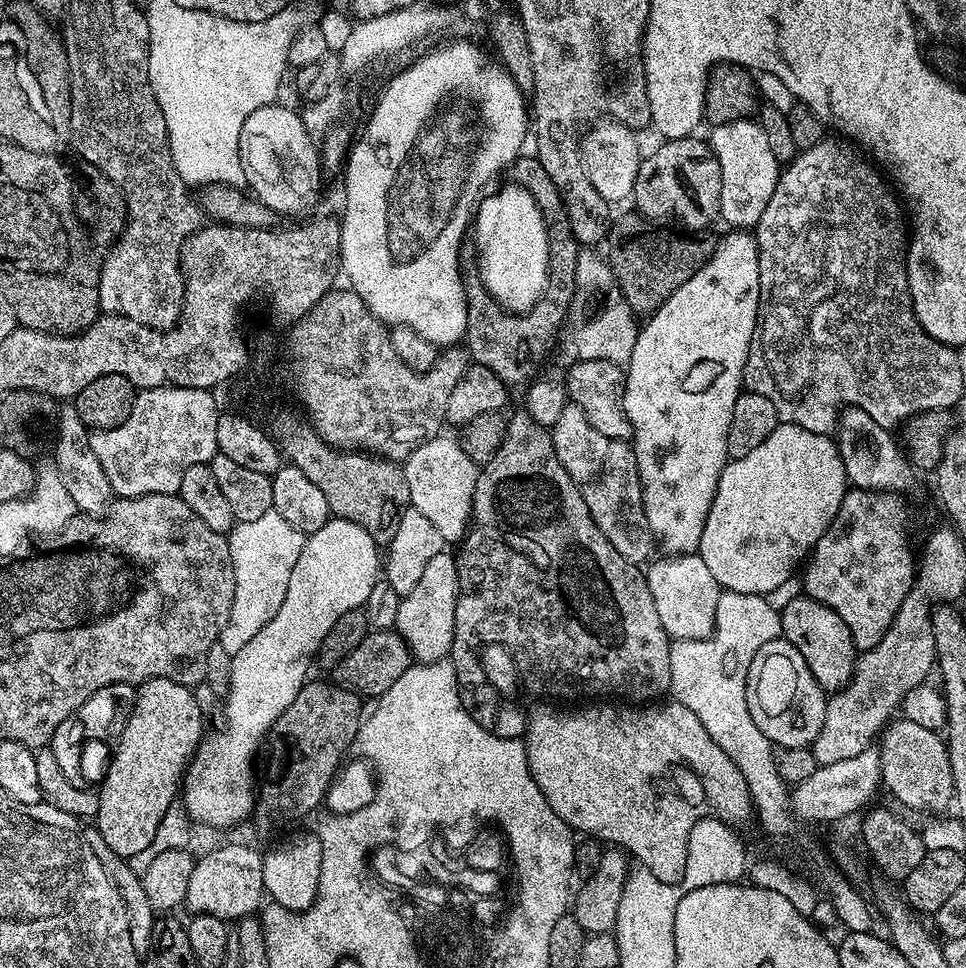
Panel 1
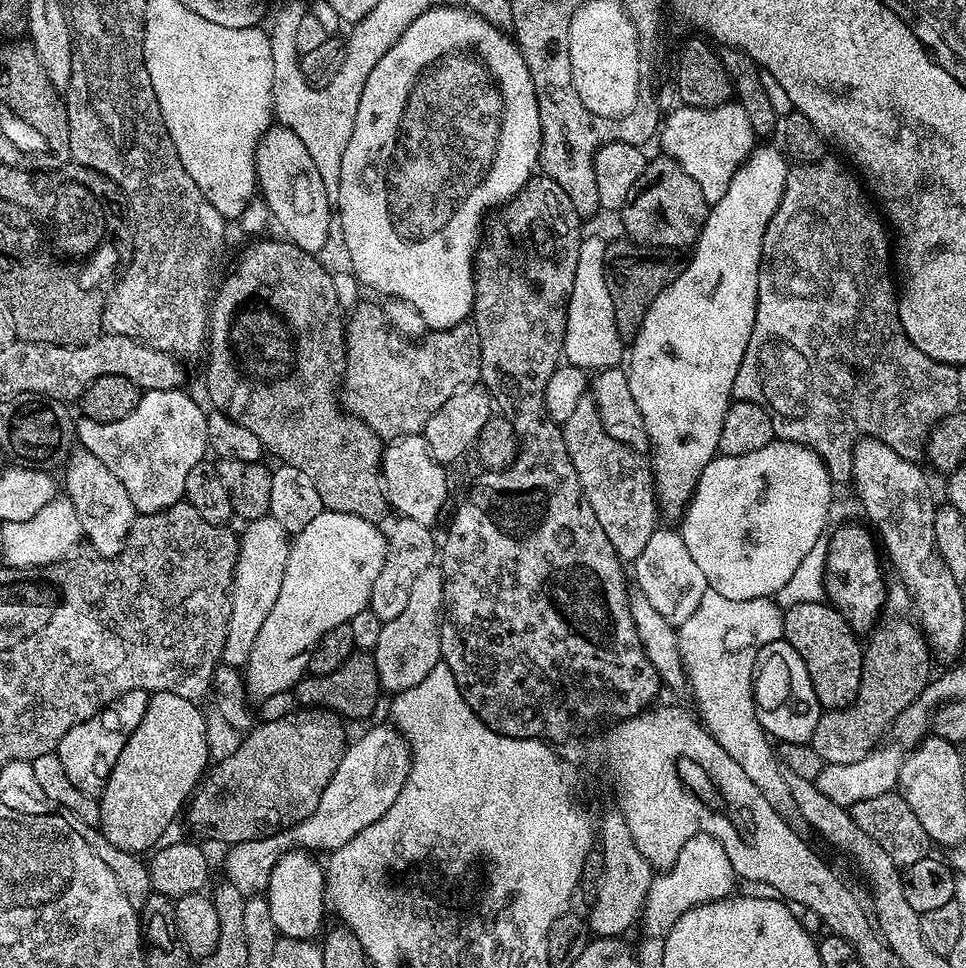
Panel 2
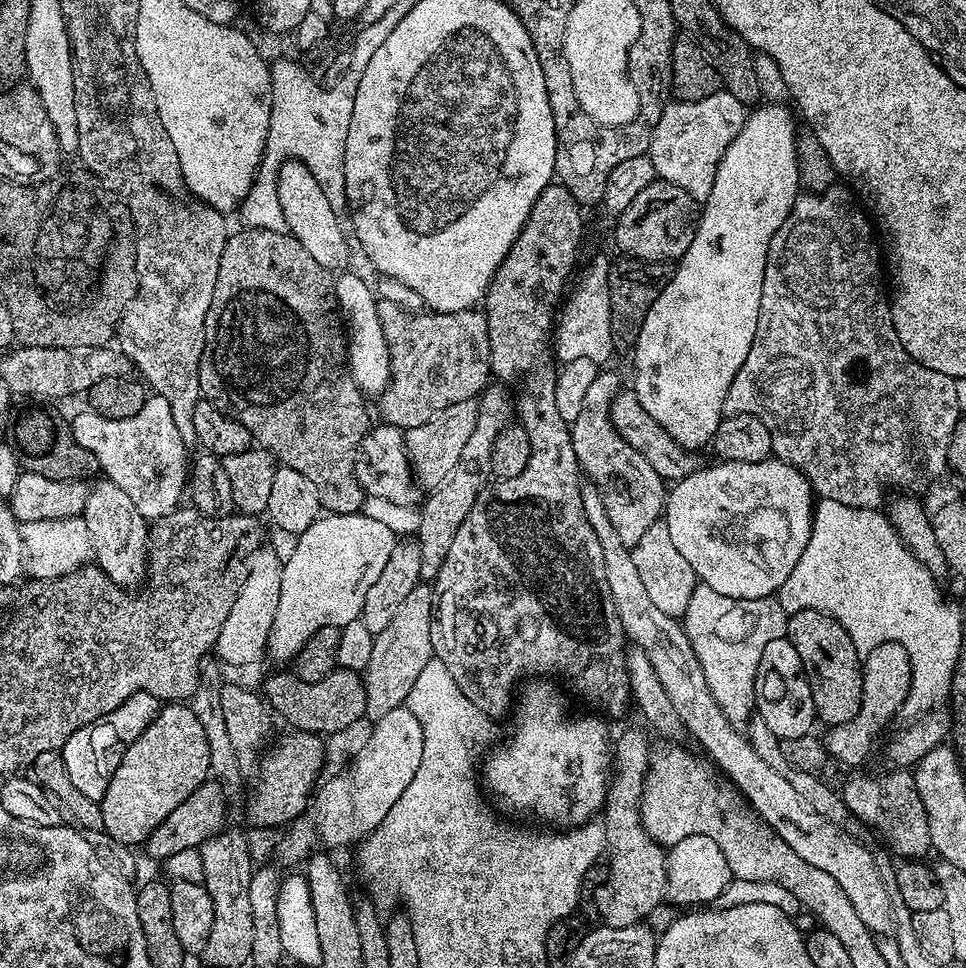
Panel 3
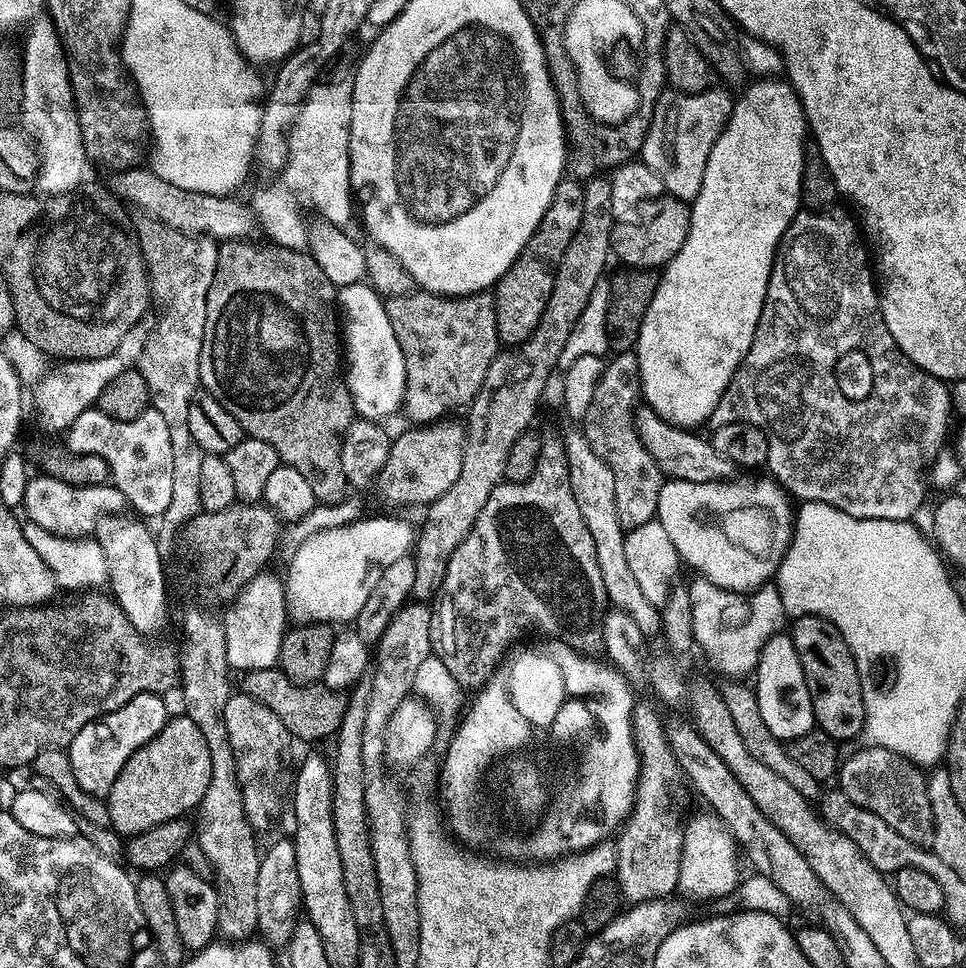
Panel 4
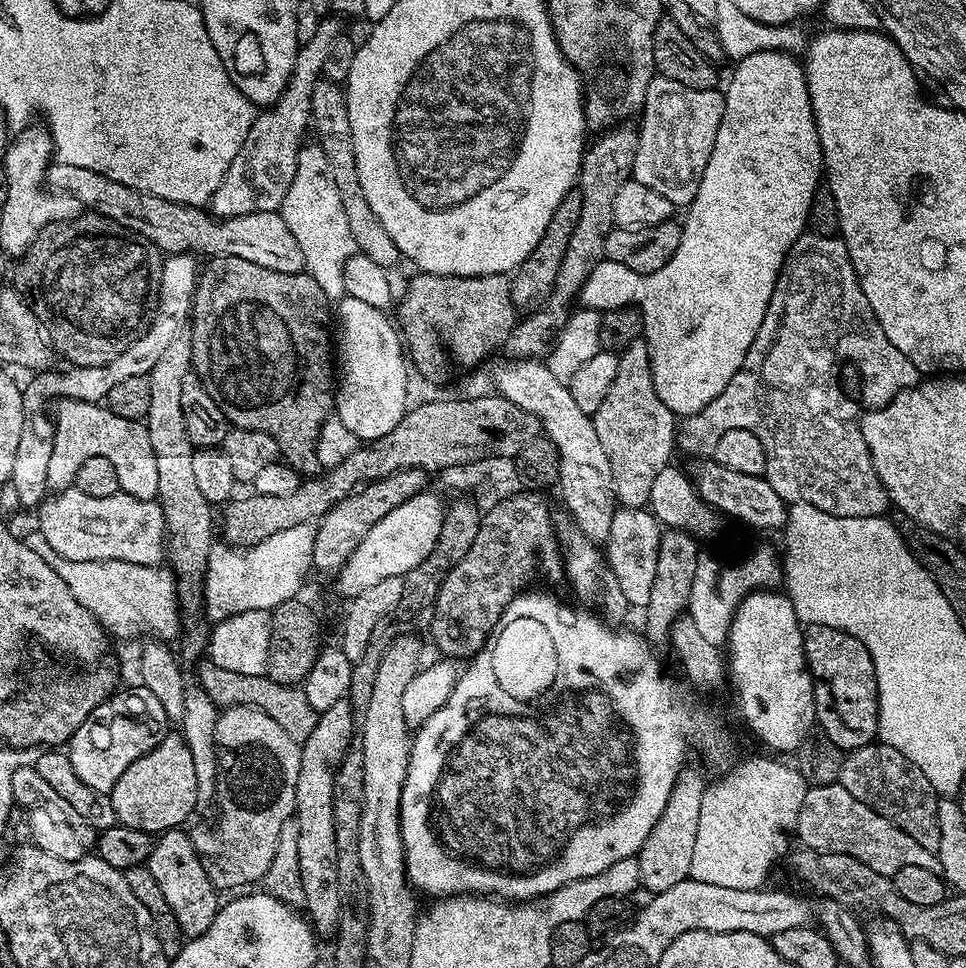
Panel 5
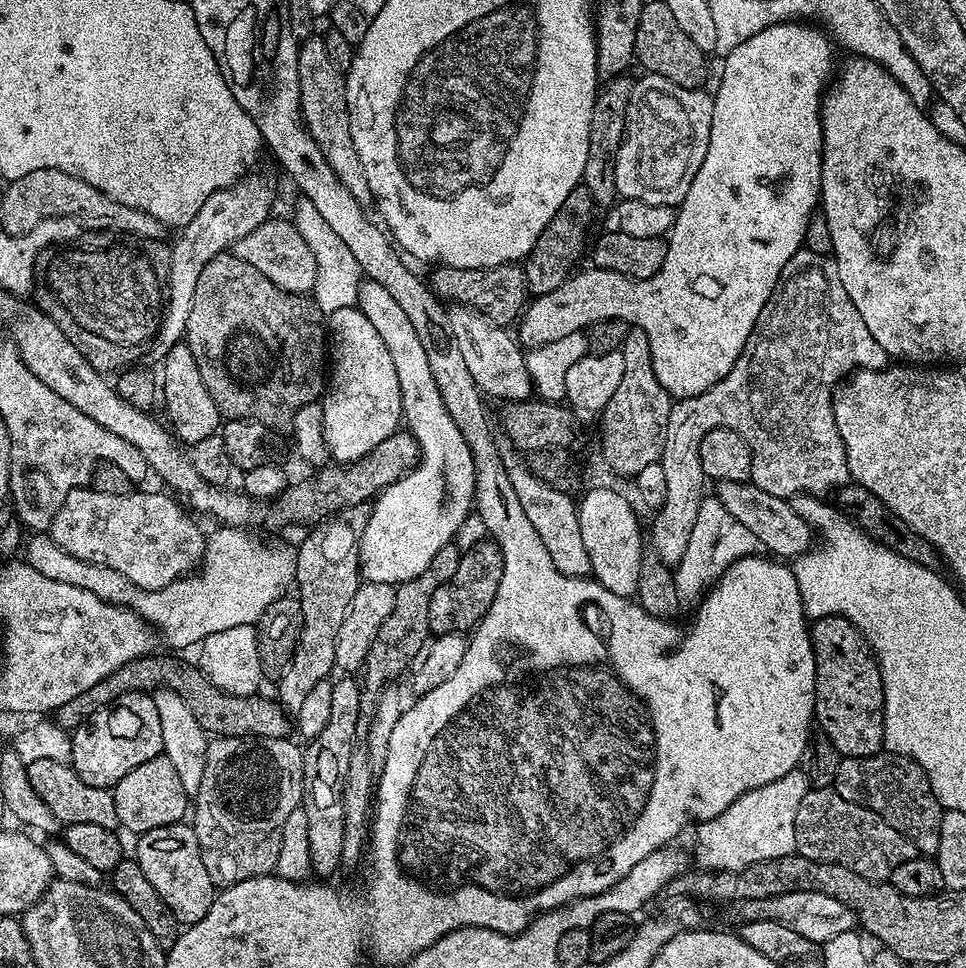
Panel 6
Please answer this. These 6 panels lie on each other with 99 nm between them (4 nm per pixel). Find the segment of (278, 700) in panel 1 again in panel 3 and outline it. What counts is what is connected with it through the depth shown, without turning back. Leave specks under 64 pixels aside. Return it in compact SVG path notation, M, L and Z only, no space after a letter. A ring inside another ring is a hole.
M324 514L306 531L299 533L297 540L300 541L293 546L292 553L283 561L282 590L278 594L278 610L274 610L274 626L270 626L268 635L266 652L269 657L272 655L276 660L295 661L309 638L318 630L322 630L322 626L341 629L350 622L359 620L362 602L366 602L366 593L369 592L370 586L374 586L374 582L378 582L378 574L382 574L390 558L390 550L394 550L398 539L397 533L392 533L390 525L364 515Z

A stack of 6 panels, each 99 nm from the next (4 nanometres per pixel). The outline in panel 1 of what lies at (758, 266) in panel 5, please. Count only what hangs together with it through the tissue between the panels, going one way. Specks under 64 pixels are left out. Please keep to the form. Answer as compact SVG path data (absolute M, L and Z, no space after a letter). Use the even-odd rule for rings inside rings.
M728 230L724 237L716 240L716 249L712 257L704 263L702 270L690 278L690 282L682 282L670 298L651 313L643 321L637 331L634 342L634 354L626 365L624 377L624 409L626 418L632 427L631 445L638 462L638 474L642 482L642 502L646 510L646 522L652 531L655 547L669 557L686 556L695 553L700 547L702 530L706 524L706 514L710 514L710 506L714 502L714 494L718 490L718 478L730 457L728 455L728 431L730 430L730 414L734 414L734 402L740 397L744 383L744 367L750 350L750 338L754 334L754 326L758 318L758 302L760 301L760 287L758 286L758 250L756 238L748 230Z

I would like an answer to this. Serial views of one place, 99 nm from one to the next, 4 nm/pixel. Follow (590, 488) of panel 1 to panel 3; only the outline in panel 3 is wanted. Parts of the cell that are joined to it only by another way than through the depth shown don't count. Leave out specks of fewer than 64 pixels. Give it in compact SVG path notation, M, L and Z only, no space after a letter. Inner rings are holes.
M608 370L597 371L594 383L588 387L583 399L582 410L570 425L572 445L581 473L587 479L589 476L592 479L589 481L600 491L606 506L606 518L610 518L614 534L631 546L661 519L666 503L666 481L657 474L654 466L650 466L650 462L646 462L646 458L642 458L642 454L638 454L638 450L634 450L634 446L630 446L630 442L626 442L626 438L622 438L622 434L618 434L618 430L614 430L610 406L622 384L618 373L604 371Z

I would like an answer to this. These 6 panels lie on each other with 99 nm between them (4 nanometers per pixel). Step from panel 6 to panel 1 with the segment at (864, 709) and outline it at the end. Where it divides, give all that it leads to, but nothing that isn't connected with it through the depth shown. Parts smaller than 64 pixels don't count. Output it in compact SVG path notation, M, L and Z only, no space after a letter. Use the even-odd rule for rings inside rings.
M806 594L794 597L786 607L779 609L779 613L781 637L788 640L802 658L806 658L806 666L810 666L810 674L814 674L820 689L831 694L844 688L854 674L858 655L850 626L846 626L830 606L811 600Z

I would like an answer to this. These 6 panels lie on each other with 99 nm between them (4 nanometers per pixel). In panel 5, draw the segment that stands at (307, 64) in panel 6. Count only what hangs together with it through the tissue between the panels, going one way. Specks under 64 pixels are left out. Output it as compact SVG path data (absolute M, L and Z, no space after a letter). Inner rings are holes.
M320 78L313 88L313 102L311 112L311 123L316 137L317 143L321 150L326 154L327 162L331 166L331 174L334 176L335 186L338 188L339 197L342 201L342 208L346 213L347 222L350 225L352 235L354 235L357 251L368 258L378 262L383 268L389 270L395 269L397 262L401 261L400 251L397 250L394 240L390 238L386 228L382 226L382 222L378 221L378 216L374 214L374 210L370 210L370 204L366 201L366 194L363 193L362 182L359 181L357 162L354 159L353 132L350 130L350 120L348 114L348 97L345 89L339 83Z

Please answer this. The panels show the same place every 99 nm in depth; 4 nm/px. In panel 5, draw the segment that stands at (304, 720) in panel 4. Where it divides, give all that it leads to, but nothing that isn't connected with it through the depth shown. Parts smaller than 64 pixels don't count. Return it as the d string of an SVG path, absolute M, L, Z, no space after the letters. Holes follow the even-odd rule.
M208 662L200 672L198 684L204 689L204 693L215 702L217 709L233 708L241 704L262 710L270 714L270 718L274 718L274 722L278 722L278 726L282 726L282 730L286 730L286 734L290 734L290 738L298 742L310 738L310 730L314 730L316 725L318 713L306 700L303 687L274 682L267 674L263 676L234 674L232 670L222 670Z

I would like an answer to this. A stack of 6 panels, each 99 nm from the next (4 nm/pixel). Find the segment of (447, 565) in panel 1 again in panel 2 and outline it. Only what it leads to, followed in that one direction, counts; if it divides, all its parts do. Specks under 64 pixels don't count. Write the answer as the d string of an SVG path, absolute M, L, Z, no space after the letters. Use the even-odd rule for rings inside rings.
M439 567L422 570L410 586L410 599L398 618L390 618L380 625L378 642L370 655L376 664L376 674L381 689L395 694L418 686L430 670L440 663L440 621L444 614L444 576Z

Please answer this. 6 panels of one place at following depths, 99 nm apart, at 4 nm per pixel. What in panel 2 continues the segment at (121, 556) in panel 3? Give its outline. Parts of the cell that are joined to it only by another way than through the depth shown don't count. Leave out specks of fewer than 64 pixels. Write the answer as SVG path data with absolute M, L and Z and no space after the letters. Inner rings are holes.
M77 447L68 458L63 469L62 488L66 491L66 499L74 506L78 514L80 530L85 541L92 543L91 551L98 556L115 558L124 551L128 534L136 523L137 510L131 504L130 495L125 486L114 478L105 463L100 462L94 454L84 447Z

